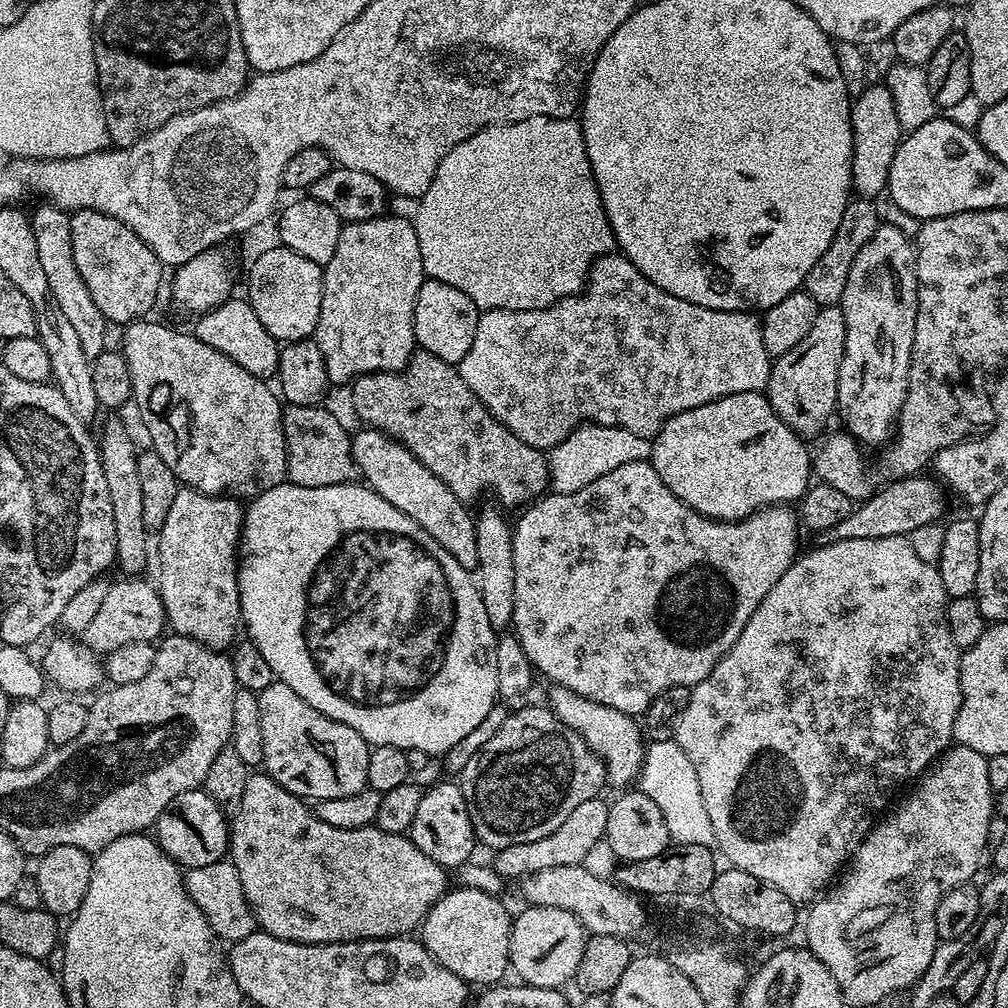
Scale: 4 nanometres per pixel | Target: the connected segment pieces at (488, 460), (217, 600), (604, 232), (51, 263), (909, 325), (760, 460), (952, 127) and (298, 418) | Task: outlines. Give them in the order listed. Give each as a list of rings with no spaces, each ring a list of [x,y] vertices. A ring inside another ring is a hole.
[[[417,350],[408,359],[408,365],[401,372],[371,372],[352,381],[352,408],[361,421],[361,425],[376,428],[379,432],[385,432],[389,438],[396,440],[434,478],[442,478],[446,486],[459,500],[473,502],[483,492],[493,492],[496,495],[495,503],[505,509],[523,509],[525,506],[541,499],[549,491],[550,479],[548,476],[548,458],[541,449],[530,446],[518,438],[466,386],[466,382],[460,377],[459,371],[453,365],[442,362],[434,354]]]
[[[184,488],[174,498],[166,522],[158,529],[160,536],[160,580],[158,591],[164,607],[164,619],[171,631],[207,648],[228,650],[237,643],[236,631],[241,631],[240,581],[238,579],[238,545],[240,529],[244,527],[241,501],[227,496],[207,496]]]
[[[535,116],[534,118],[519,120],[513,124],[492,124],[489,128],[478,130],[478,134],[474,134],[470,138],[466,138],[466,142],[454,146],[454,150],[450,150],[450,154],[446,154],[446,158],[442,158],[442,166],[438,166],[438,174],[434,174],[434,182],[430,182],[430,190],[426,190],[426,194],[419,197],[417,204],[420,205],[416,208],[414,223],[416,225],[416,233],[418,234],[418,246],[422,250],[422,266],[424,267],[425,277],[430,280],[437,280],[438,282],[446,282],[446,286],[454,286],[454,290],[462,290],[462,294],[466,294],[466,298],[470,298],[470,302],[474,302],[477,308],[481,310],[490,308],[494,310],[542,310],[543,308],[551,308],[552,305],[562,298],[574,296],[576,293],[584,291],[588,283],[588,271],[592,268],[592,264],[603,256],[613,255],[617,251],[616,239],[608,221],[608,211],[602,206],[600,188],[596,184],[594,170],[590,166],[590,158],[586,154],[586,142],[580,129],[580,121],[576,118],[563,120],[553,116]]]
[[[40,202],[37,205],[33,212],[31,210],[30,219],[39,265],[43,267],[50,288],[51,303],[62,310],[77,333],[84,354],[89,361],[93,361],[106,350],[106,327],[109,327],[110,322],[106,314],[98,310],[94,298],[90,298],[90,290],[86,290],[86,282],[82,282],[82,274],[78,274],[78,266],[74,263],[71,215],[47,202]]]
[[[888,222],[881,223],[874,234],[874,238],[870,238],[870,242],[866,242],[866,246],[862,246],[862,250],[858,250],[858,254],[854,258],[854,266],[850,266],[850,275],[846,278],[846,290],[842,290],[842,298],[838,306],[844,311],[844,317],[846,318],[846,350],[840,363],[838,394],[836,395],[838,416],[844,419],[845,425],[843,424],[843,427],[848,435],[855,438],[861,445],[887,445],[890,437],[893,435],[896,418],[900,415],[900,408],[904,404],[904,398],[910,389],[910,373],[908,374],[908,371],[912,368],[912,360],[914,361],[914,330],[916,329],[916,315],[920,309],[920,283],[916,273],[916,249],[910,236],[907,236],[902,229],[888,224]]]
[[[743,392],[667,420],[652,440],[650,462],[668,489],[698,514],[712,520],[744,520],[759,508],[791,505],[808,491],[814,460],[804,444],[778,418],[764,392]]]
[[[937,116],[902,139],[887,178],[887,195],[906,214],[923,222],[973,212],[988,204],[988,159],[991,155],[971,129]]]
[[[288,404],[283,409],[288,480],[298,486],[338,486],[353,483],[358,476],[352,457],[352,436],[344,429],[343,422],[324,407]]]

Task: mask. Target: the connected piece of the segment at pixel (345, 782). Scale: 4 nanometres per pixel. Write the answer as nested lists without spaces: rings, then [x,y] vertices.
[[[273,679],[272,684],[266,686],[266,690],[259,692],[258,710],[262,710],[262,743],[266,745],[262,768],[275,784],[280,784],[308,802],[350,798],[350,794],[358,794],[366,787],[370,745],[362,738],[362,734],[350,730],[350,726],[334,718],[326,718],[326,714],[314,710],[310,702],[298,698],[298,694],[290,690],[290,686],[277,679]]]

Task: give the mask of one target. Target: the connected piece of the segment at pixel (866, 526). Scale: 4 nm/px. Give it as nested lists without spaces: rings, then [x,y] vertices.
[[[924,475],[901,476],[885,483],[888,485],[881,492],[880,489],[873,491],[868,499],[859,501],[849,516],[843,522],[838,522],[838,526],[830,526],[830,530],[815,533],[815,543],[833,544],[854,538],[907,537],[908,533],[913,532],[917,526],[926,526],[926,522],[940,520],[944,512],[946,489],[939,479]]]

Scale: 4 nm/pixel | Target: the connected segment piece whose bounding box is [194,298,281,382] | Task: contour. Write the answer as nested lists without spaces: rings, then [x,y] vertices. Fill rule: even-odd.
[[[229,298],[217,308],[203,313],[197,319],[200,321],[197,322],[196,328],[194,327],[194,334],[199,340],[206,342],[206,346],[214,346],[218,354],[226,354],[230,362],[238,362],[242,370],[254,374],[259,380],[271,381],[278,370],[281,345],[272,337],[270,330],[262,326],[262,321],[258,318],[258,314],[254,314],[252,305],[247,299],[236,299]]]

